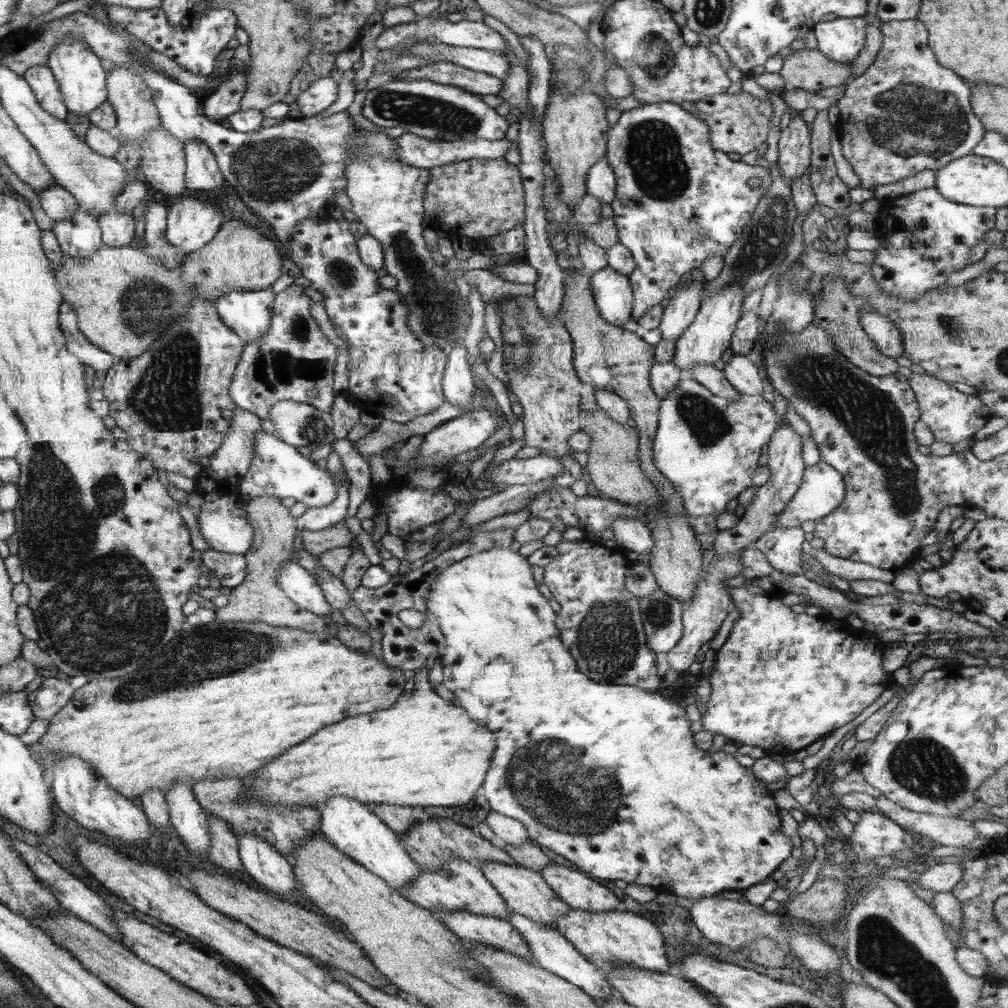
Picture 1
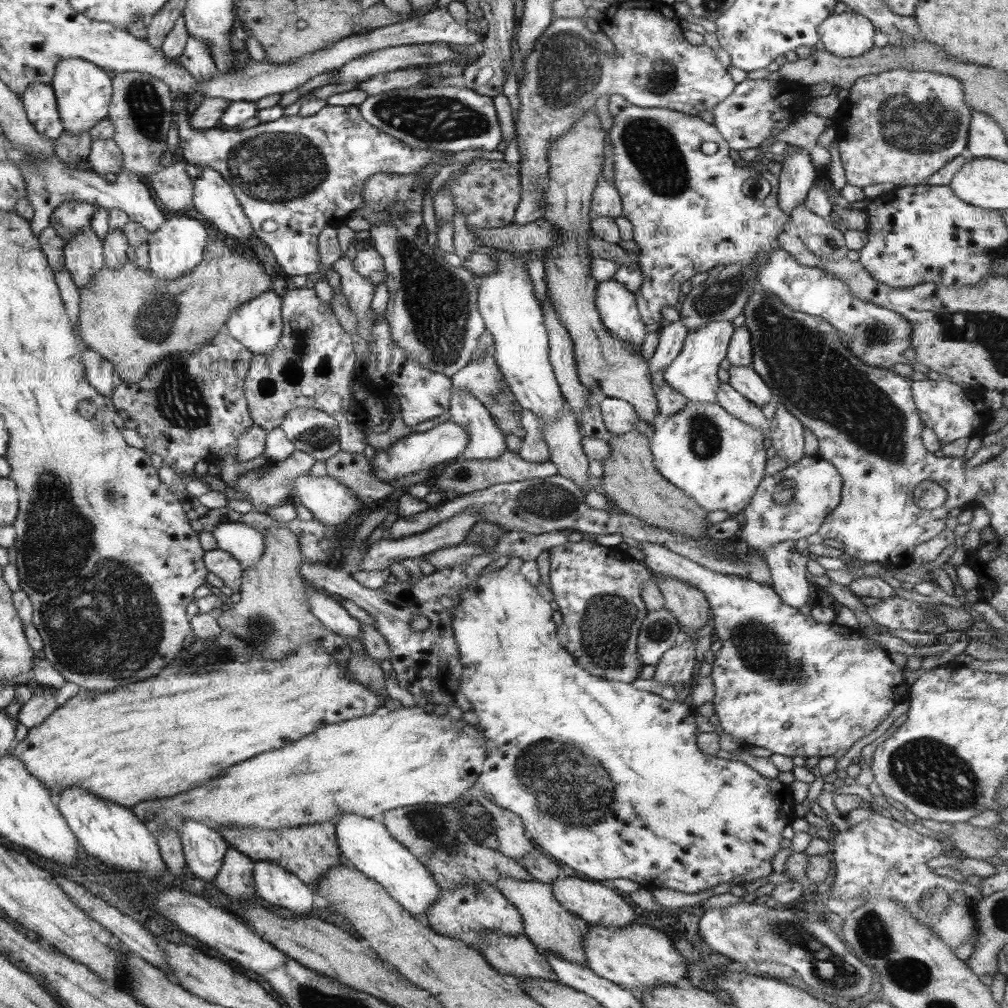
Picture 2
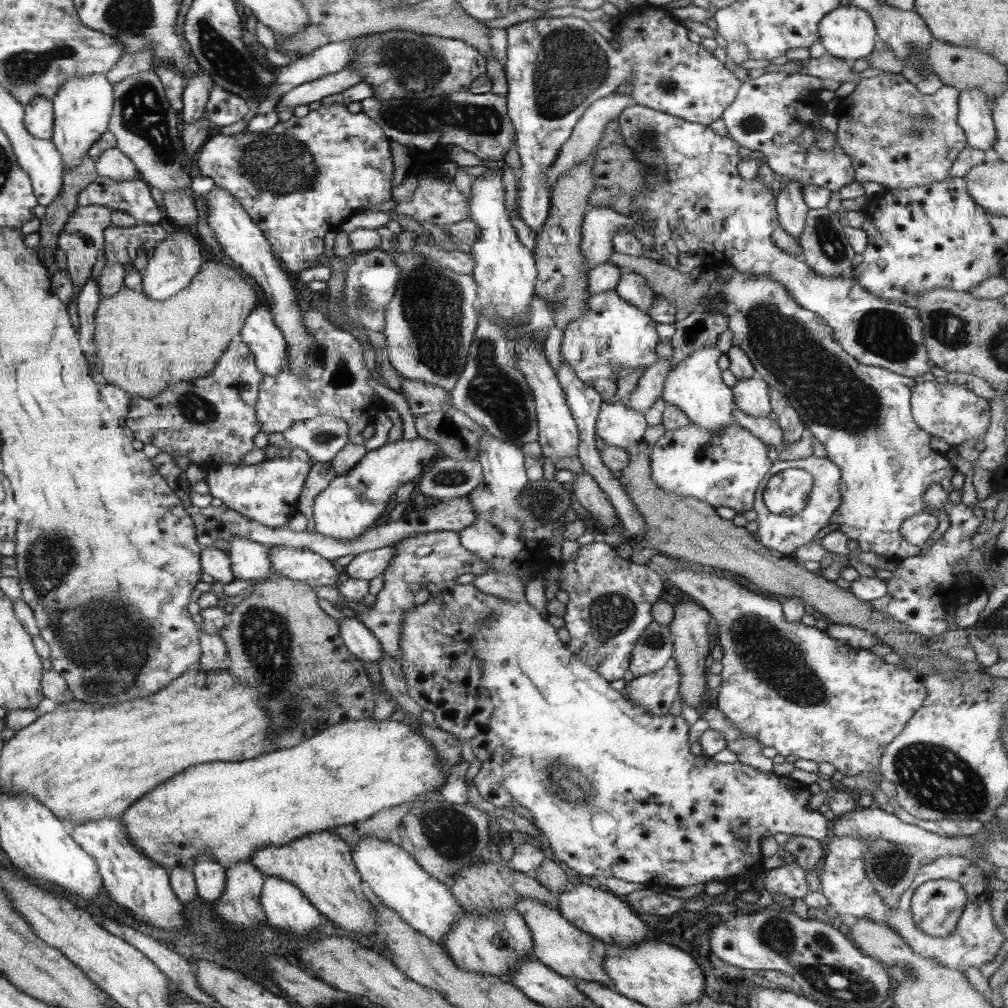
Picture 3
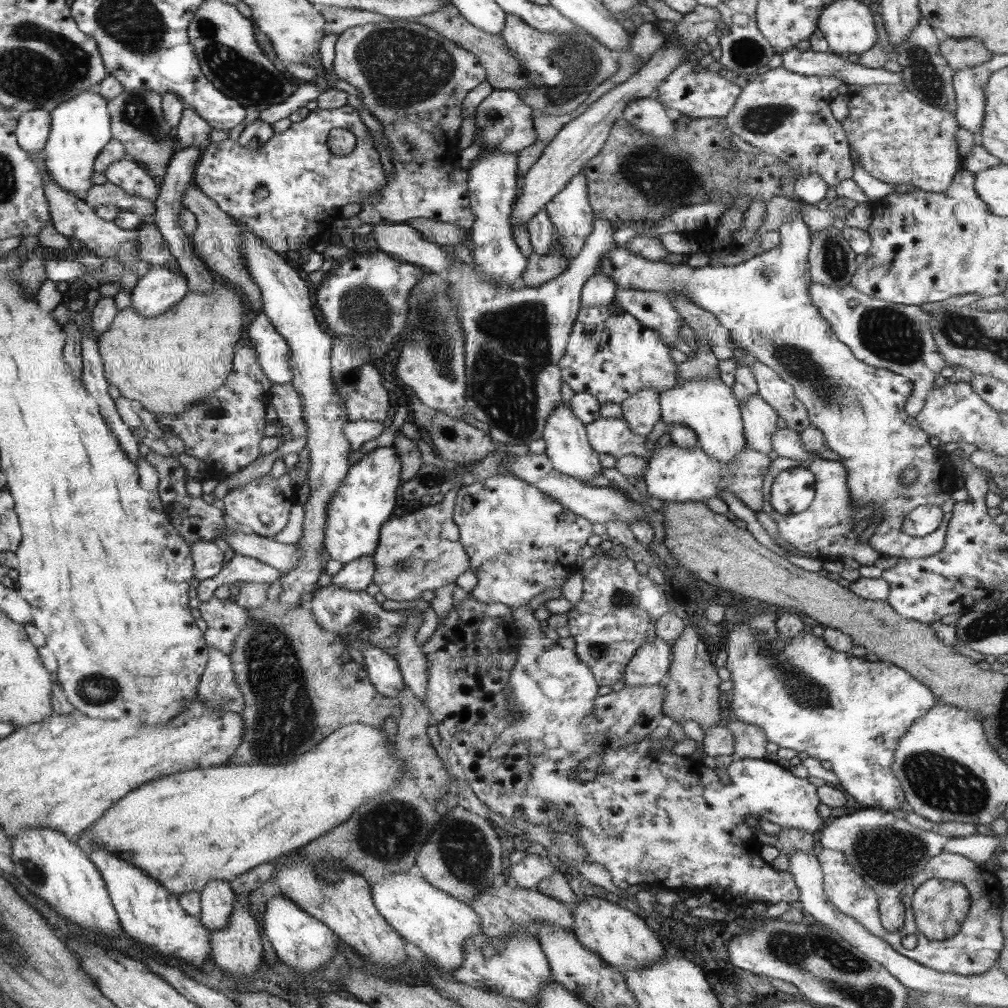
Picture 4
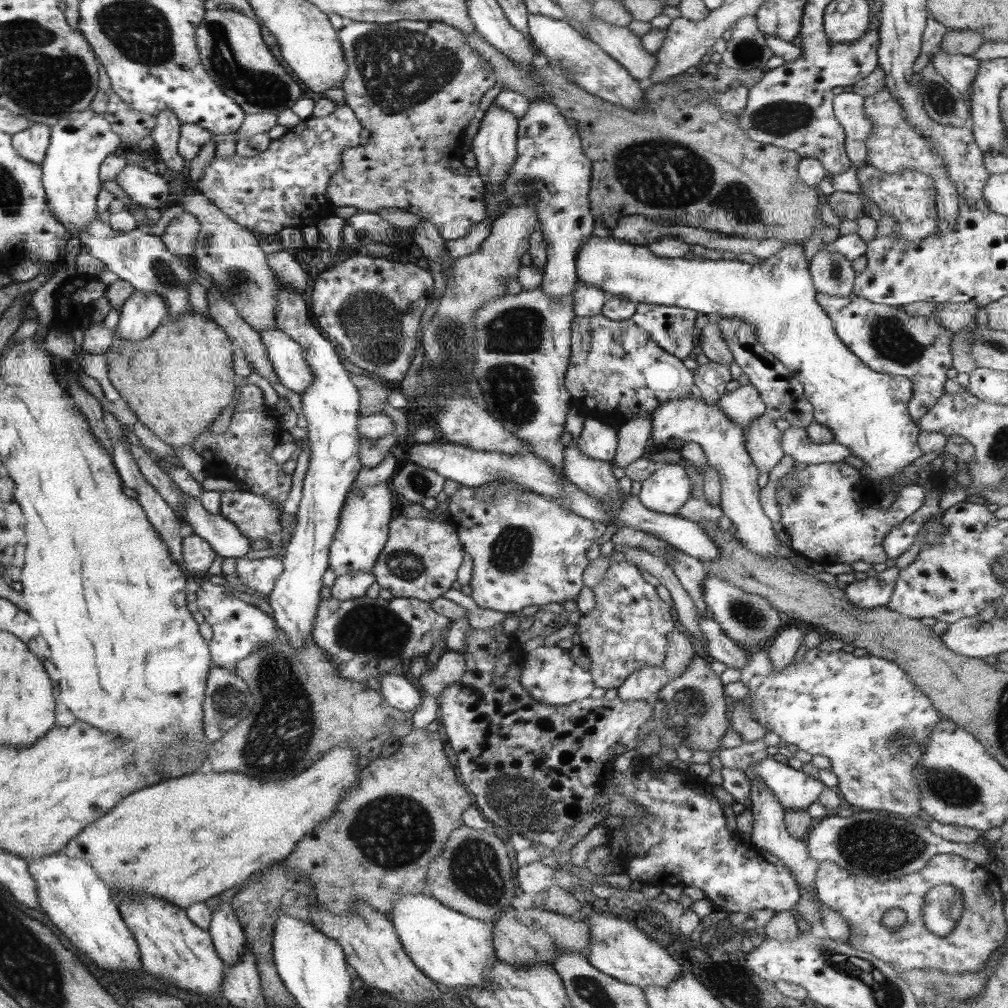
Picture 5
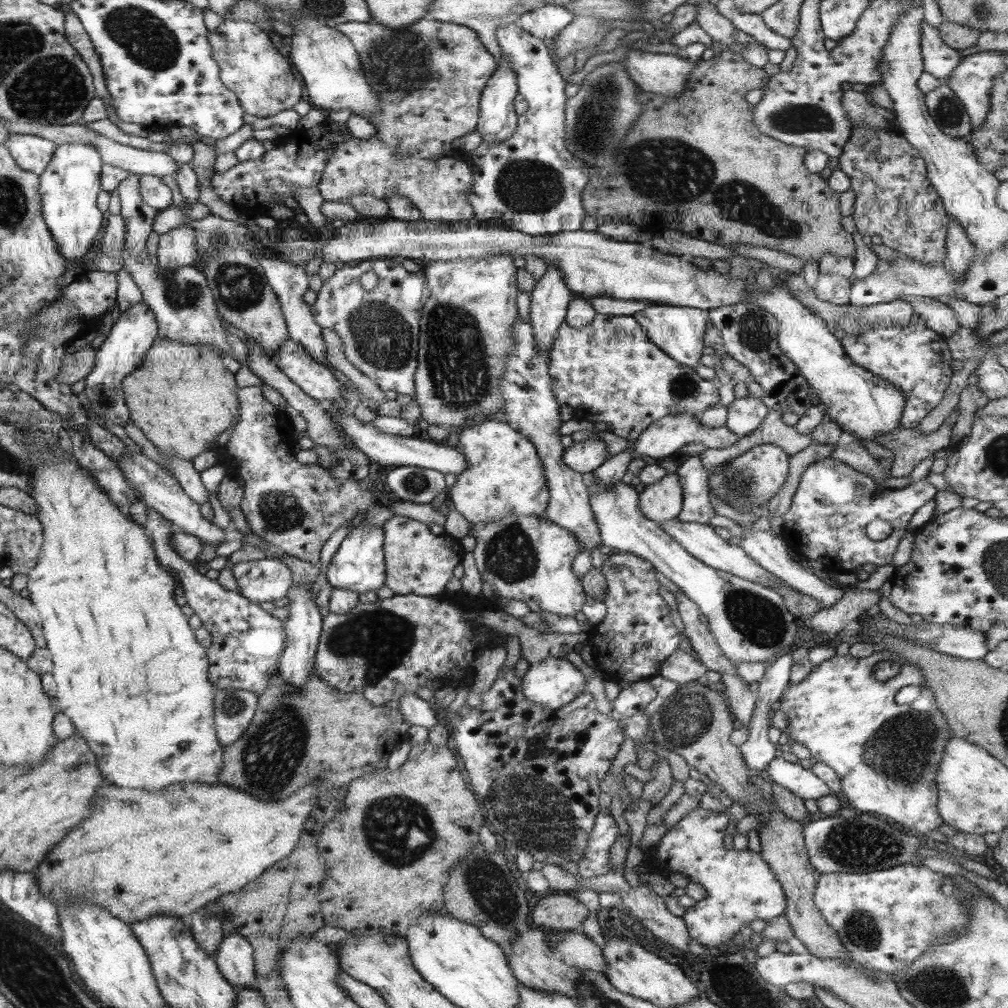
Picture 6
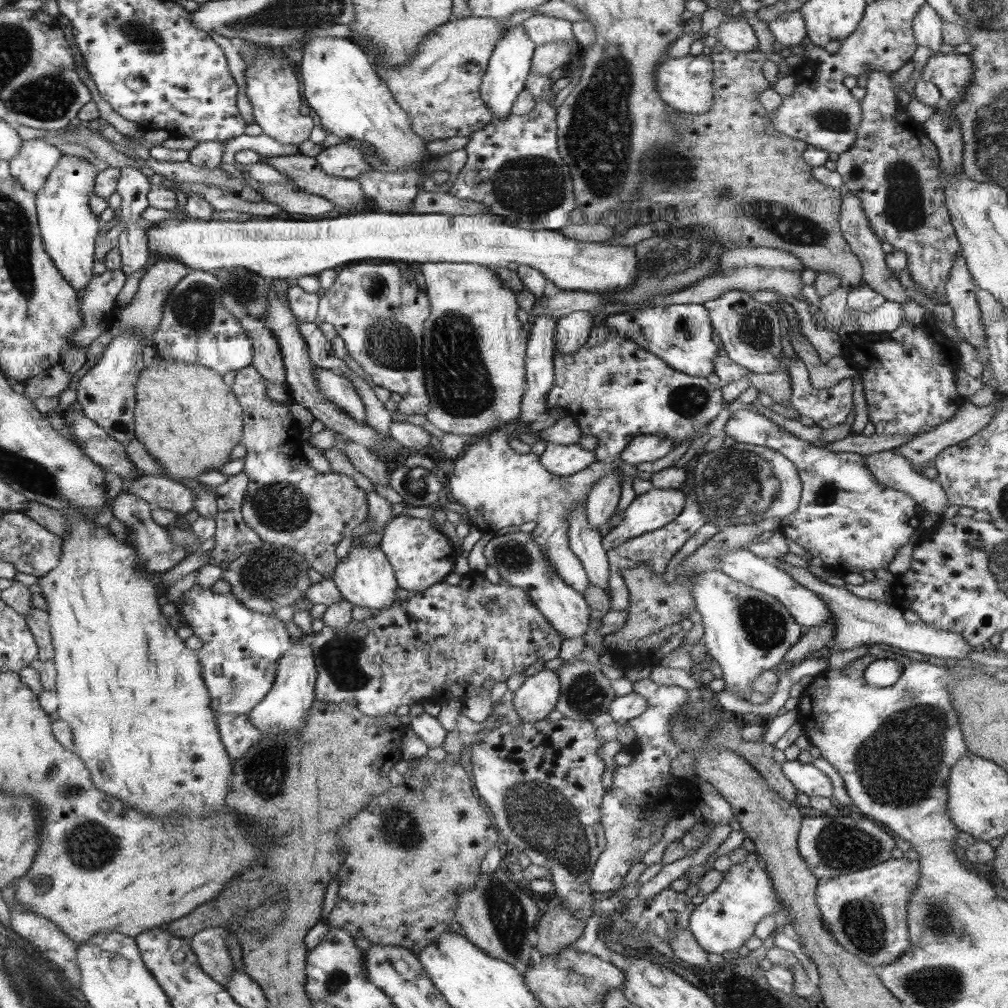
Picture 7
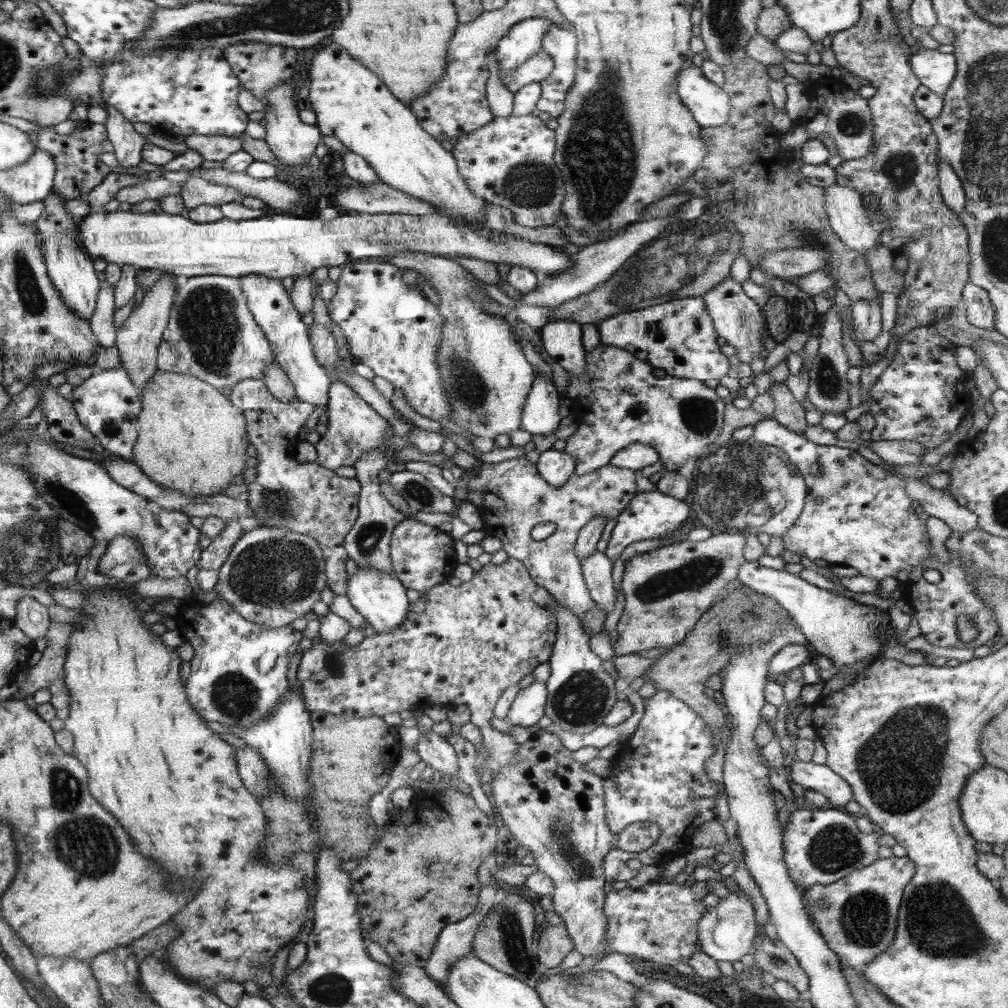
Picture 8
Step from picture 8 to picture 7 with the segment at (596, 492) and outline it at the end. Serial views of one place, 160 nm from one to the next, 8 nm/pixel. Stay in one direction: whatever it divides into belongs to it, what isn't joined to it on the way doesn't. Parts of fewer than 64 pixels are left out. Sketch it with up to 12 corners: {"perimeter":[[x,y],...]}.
{"perimeter":[[502,427],[470,438],[450,501],[495,535],[536,522],[543,558],[584,595],[566,519],[602,475],[568,477],[518,454]]}

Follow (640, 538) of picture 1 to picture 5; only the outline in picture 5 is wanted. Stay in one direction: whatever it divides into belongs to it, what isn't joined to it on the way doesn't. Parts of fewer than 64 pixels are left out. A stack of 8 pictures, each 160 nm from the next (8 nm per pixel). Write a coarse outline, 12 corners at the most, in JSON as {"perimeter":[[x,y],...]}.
{"perimeter":[[748,651],[751,715],[855,810],[922,810],[941,714],[894,661]]}

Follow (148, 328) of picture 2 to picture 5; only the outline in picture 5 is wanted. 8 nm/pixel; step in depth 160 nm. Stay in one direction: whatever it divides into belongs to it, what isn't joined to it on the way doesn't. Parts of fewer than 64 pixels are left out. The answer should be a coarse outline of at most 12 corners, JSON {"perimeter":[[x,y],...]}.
{"perimeter":[[191,311],[115,337],[138,420],[193,446],[232,402],[232,342]]}

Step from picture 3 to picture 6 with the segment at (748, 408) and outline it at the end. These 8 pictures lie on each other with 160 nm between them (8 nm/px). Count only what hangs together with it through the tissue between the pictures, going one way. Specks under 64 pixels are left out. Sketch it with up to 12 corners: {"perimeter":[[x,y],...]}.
{"perimeter":[[757,444],[709,472],[733,509],[767,503],[786,483],[791,457]]}

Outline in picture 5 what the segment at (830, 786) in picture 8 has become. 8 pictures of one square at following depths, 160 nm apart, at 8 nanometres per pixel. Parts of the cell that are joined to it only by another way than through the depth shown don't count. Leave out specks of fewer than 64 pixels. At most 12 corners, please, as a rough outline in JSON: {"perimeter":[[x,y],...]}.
{"perimeter":[[765,758],[743,771],[762,779],[785,812],[807,810],[826,787],[785,759]]}

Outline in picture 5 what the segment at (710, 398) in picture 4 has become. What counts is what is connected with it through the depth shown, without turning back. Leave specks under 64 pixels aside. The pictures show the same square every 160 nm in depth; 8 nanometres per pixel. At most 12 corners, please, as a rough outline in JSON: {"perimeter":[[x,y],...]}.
{"perimeter":[[693,396],[653,409],[654,446],[704,449],[719,508],[762,558],[785,545],[760,504],[745,430]]}

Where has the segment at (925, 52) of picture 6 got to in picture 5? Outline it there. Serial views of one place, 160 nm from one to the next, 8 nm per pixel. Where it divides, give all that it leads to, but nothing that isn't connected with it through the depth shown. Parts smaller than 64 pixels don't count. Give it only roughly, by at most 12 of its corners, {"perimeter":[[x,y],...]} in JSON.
{"perimeter":[[939,47],[932,60],[941,74],[968,100],[969,86],[982,61],[952,56]]}

